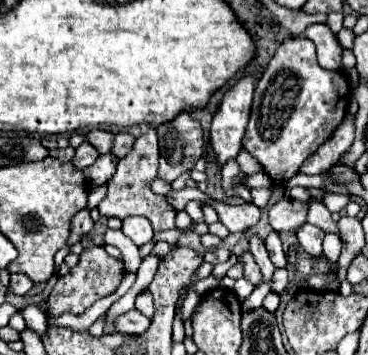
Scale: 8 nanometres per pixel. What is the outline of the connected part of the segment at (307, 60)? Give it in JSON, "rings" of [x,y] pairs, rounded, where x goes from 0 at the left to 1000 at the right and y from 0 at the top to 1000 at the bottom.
{"rings":[[[813,104],[780,110],[693,245],[660,420],[709,459],[747,515],[774,515],[813,482],[818,459],[905,380],[938,330],[948,273],[954,239],[938,206],[867,189],[851,115]]]}

